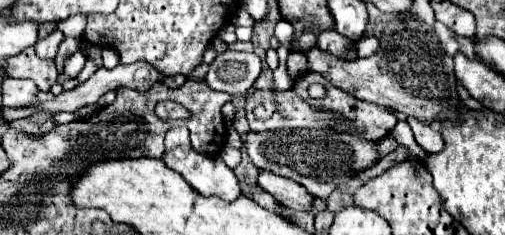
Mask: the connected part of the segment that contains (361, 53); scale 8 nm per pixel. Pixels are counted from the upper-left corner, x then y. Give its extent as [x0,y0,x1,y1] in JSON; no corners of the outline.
[356,37,378,57]

